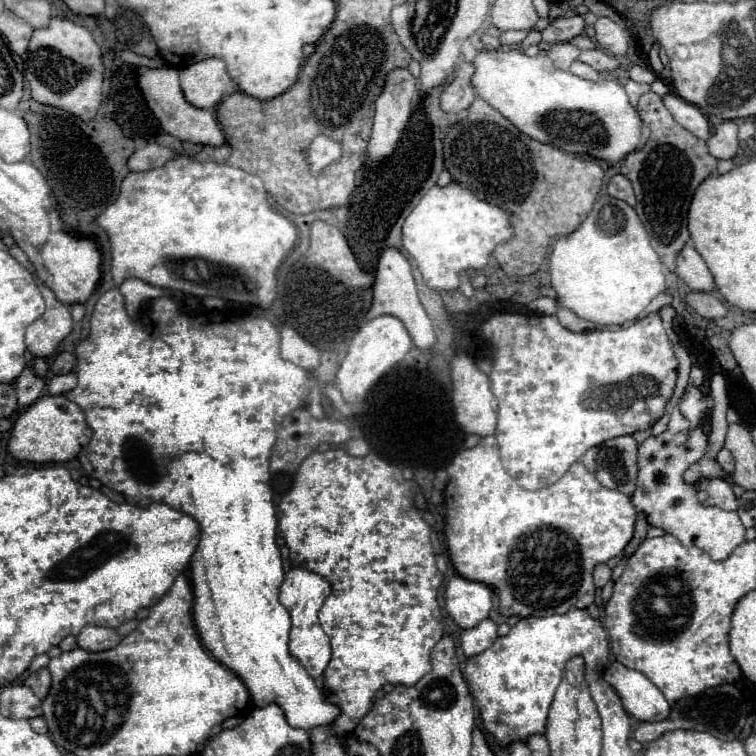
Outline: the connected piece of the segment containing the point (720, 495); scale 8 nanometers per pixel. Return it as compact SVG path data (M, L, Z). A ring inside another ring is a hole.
M701 480L699 482L699 500L703 504L715 504L723 510L737 510L737 498L733 494L733 486L727 484L725 480Z

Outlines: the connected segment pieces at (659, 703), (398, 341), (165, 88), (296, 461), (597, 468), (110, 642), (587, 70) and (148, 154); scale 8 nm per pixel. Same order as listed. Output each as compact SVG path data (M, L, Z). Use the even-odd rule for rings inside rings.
M611 662L603 678L619 694L623 708L637 720L657 722L669 716L667 700L645 674L625 668L621 662Z
M383 314L383 316L377 316L375 320L369 320L353 336L349 354L345 356L345 360L337 372L337 382L339 382L339 390L341 390L343 398L347 402L365 400L365 396L369 396L369 392L373 390L373 384L381 376L385 376L395 364L399 364L411 346L413 346L413 340L411 340L405 324L399 318Z
M137 68L137 86L151 108L153 116L159 120L161 128L169 132L171 136L179 136L181 142L193 142L193 144L211 144L211 146L221 146L225 142L221 128L217 124L215 108L193 108L179 86L179 74L177 70L167 70L167 68Z
M297 408L277 428L277 442L271 450L271 472L295 472L301 466L301 462L317 450L319 444L323 444L323 442L343 444L349 438L351 438L351 430L343 422L317 420L305 408Z
M619 436L593 446L581 456L581 462L603 486L633 494L637 480L637 442L633 436Z
M85 626L81 630L81 634L77 636L79 648L87 650L87 652L101 652L101 650L109 650L115 648L121 638L113 628L101 628L101 626Z
M573 62L571 68L569 68L569 72L573 72L573 74L579 76L579 78L585 78L585 80L593 80L593 82L599 80L599 72L593 70L593 68L587 66L587 64L581 64L581 62Z
M147 144L143 146L141 150L137 150L127 166L133 170L133 172L145 172L145 170L151 170L151 168L159 168L159 166L165 166L169 160L173 160L175 156L179 156L175 150L171 148L165 148L161 144Z

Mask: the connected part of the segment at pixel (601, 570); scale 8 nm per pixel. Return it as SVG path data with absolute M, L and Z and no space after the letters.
M599 564L595 568L595 574L593 576L595 576L595 586L597 588L603 588L611 580L611 568L607 564Z

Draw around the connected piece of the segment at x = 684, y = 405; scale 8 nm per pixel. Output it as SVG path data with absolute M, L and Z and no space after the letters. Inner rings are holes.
M689 388L681 402L681 412L693 426L697 426L705 416L705 412L711 412L711 408L713 408L711 396L705 396L701 390L695 388Z

